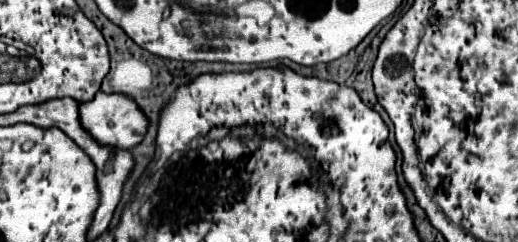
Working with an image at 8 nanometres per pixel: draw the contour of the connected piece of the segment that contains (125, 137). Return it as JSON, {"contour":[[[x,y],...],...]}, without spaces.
{"contour":[[[98,91],[98,95],[94,95],[94,99],[90,103],[80,105],[80,123],[82,123],[82,127],[86,127],[86,131],[90,131],[90,135],[94,135],[94,139],[98,139],[104,145],[118,147],[118,149],[136,147],[148,131],[146,113],[138,107],[138,103],[132,97],[128,97],[124,93]]]}

